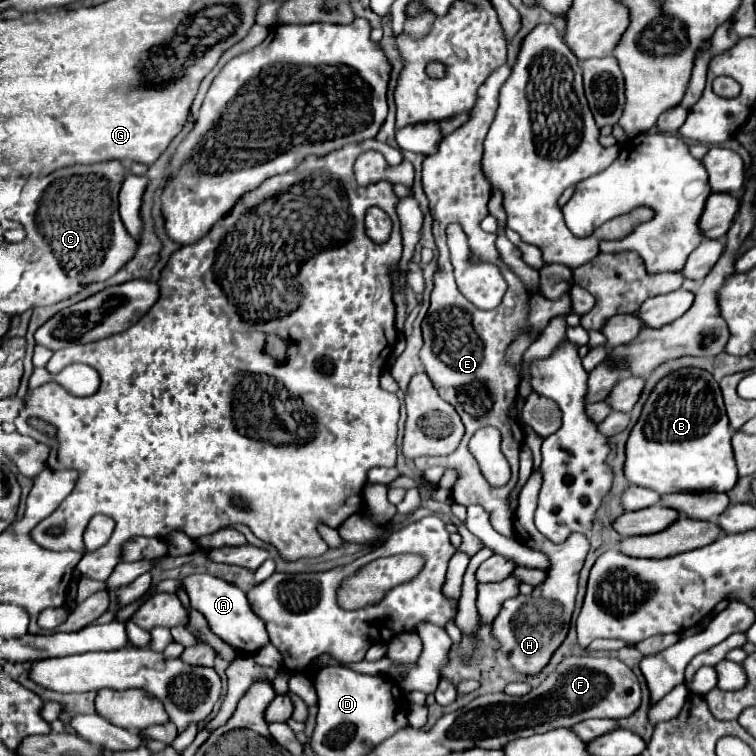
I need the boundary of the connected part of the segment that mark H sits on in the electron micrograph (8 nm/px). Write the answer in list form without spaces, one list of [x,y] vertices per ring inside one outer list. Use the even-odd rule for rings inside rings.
[[[533,469],[531,477],[519,491],[519,505],[517,505],[517,511],[513,517],[513,537],[519,543],[547,555],[547,559],[549,559],[549,567],[545,571],[547,577],[533,589],[531,595],[517,595],[513,599],[503,601],[499,615],[491,623],[493,639],[499,645],[497,651],[503,653],[507,657],[509,665],[515,671],[523,673],[525,677],[533,677],[533,675],[541,673],[541,669],[549,663],[553,653],[565,641],[567,631],[569,631],[571,613],[575,607],[579,571],[581,571],[585,555],[589,551],[589,539],[583,533],[571,533],[561,545],[555,545],[537,531],[537,527],[533,525],[533,513],[535,513],[535,501],[537,501],[541,483],[543,483],[541,471]]]

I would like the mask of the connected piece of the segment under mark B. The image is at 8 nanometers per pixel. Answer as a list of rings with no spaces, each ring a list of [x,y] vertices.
[[[683,367],[663,377],[649,393],[639,421],[633,425],[625,443],[625,479],[633,485],[641,485],[657,491],[659,495],[681,491],[729,491],[737,483],[737,467],[731,451],[731,429],[725,415],[719,383],[713,375],[699,367]]]

